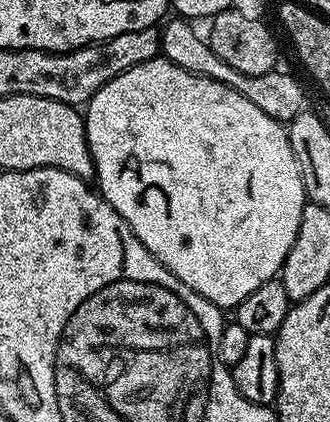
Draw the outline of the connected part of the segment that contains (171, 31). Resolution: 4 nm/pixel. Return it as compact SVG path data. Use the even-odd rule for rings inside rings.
M166 20L165 29L160 30L161 53L166 61L175 63L192 73L222 81L227 87L239 91L239 95L243 95L243 99L251 99L251 103L255 103L255 107L259 107L259 111L271 115L271 119L276 121L287 123L291 119L295 119L295 115L299 115L301 110L306 108L305 89L291 74L274 71L263 75L243 75L239 71L235 71L235 67L227 67L227 63L223 63L223 59L219 59L219 55L215 55L215 51L211 51L208 40L203 39L202 34L200 37L189 26L192 24L188 20L176 20Z

